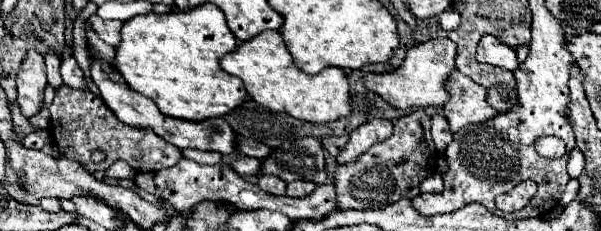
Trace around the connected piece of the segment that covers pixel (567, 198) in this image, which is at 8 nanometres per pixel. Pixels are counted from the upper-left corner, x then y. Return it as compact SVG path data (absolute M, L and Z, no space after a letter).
M571 178L569 184L567 184L567 188L565 188L565 194L563 194L563 198L561 198L561 204L567 206L571 200L577 198L577 194L579 194L579 180L577 180L577 178Z

